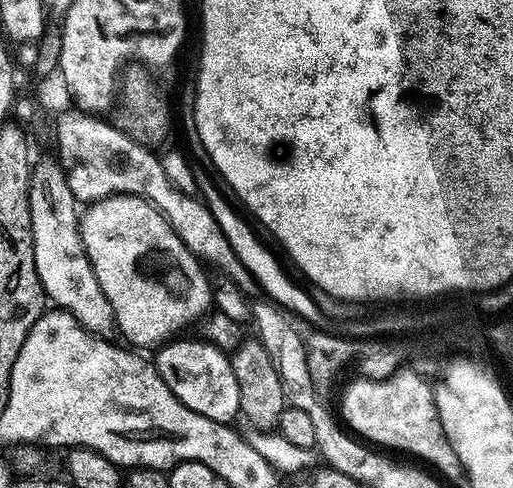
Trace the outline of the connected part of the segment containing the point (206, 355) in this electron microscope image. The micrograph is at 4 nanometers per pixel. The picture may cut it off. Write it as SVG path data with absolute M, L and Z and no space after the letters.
M205 339L198 341L171 340L157 350L158 374L168 383L172 395L184 403L196 415L204 415L213 421L233 422L240 410L240 390L230 366L230 357L223 350Z

